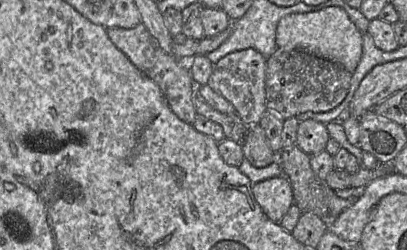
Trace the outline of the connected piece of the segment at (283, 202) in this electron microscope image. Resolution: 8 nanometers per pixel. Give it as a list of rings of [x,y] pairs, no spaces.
[[[284,175],[254,183],[252,193],[263,212],[276,223],[281,221],[293,204],[292,187]]]

